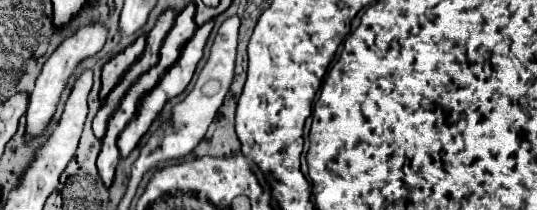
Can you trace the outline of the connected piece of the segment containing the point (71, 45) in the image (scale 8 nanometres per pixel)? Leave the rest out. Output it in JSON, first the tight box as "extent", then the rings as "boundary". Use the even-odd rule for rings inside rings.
{"extent":[26,22,106,136],"boundary":[[[90,22],[90,24],[82,26],[82,28],[78,28],[74,34],[66,36],[60,42],[60,46],[50,54],[50,58],[42,66],[40,76],[36,78],[36,88],[30,94],[30,104],[28,104],[28,112],[26,112],[26,118],[28,118],[28,136],[40,134],[48,126],[48,122],[50,122],[54,110],[56,110],[58,98],[60,98],[60,94],[64,90],[66,78],[74,72],[78,62],[82,62],[84,58],[94,56],[96,52],[100,52],[104,42],[106,42],[106,26],[100,24],[100,22]]]}

